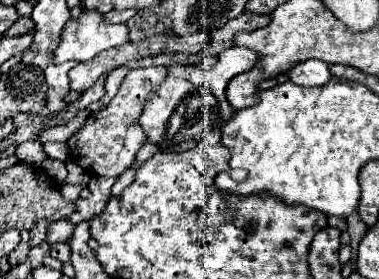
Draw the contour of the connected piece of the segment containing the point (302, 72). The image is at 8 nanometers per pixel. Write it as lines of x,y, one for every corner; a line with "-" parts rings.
308,59
304,63
298,63
296,67
290,69
288,77
296,85
306,85
306,87
324,85
324,83
328,83
332,79
328,65
324,61
320,61
320,59

